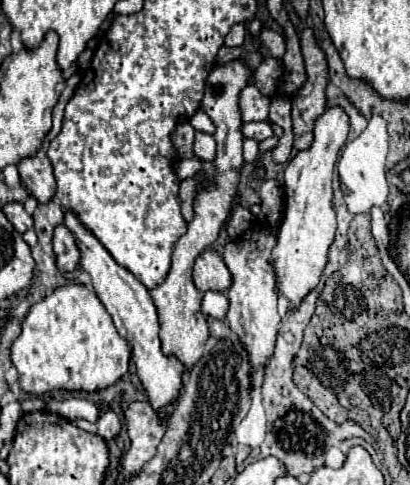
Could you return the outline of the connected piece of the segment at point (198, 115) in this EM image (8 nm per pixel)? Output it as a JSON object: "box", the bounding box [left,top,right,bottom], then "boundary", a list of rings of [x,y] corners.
{"box":[189,110,215,134],"boundary":[[[197,110],[197,112],[195,112],[195,116],[193,116],[189,122],[191,122],[191,126],[193,126],[195,130],[209,132],[209,134],[213,134],[213,132],[215,132],[215,126],[213,126],[211,118],[207,118],[207,114],[205,114],[203,110]]]}

